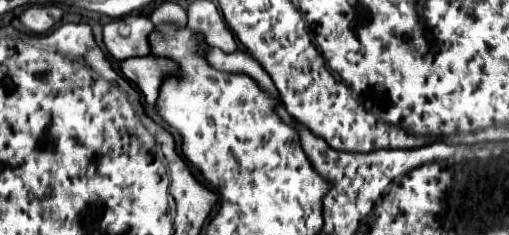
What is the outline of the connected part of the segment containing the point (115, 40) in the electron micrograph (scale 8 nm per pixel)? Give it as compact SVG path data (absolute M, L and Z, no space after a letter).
M125 16L103 26L103 40L115 60L151 54L149 34L155 30L145 16Z

